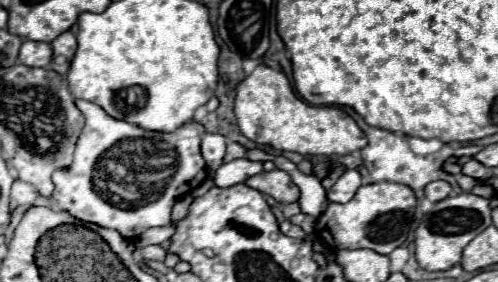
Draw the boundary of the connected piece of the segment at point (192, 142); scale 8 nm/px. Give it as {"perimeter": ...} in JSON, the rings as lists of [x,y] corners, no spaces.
{"perimeter":[[[75,100],[75,106],[85,116],[85,128],[77,140],[73,166],[67,172],[57,170],[53,174],[53,182],[55,182],[53,198],[59,210],[69,212],[73,218],[81,222],[97,224],[101,228],[113,228],[131,242],[135,242],[135,238],[139,238],[149,228],[167,226],[171,222],[173,204],[181,196],[195,190],[207,178],[207,166],[199,152],[199,144],[205,134],[205,128],[197,122],[187,122],[171,134],[149,132],[129,122],[107,116],[103,108],[93,102]]]}

